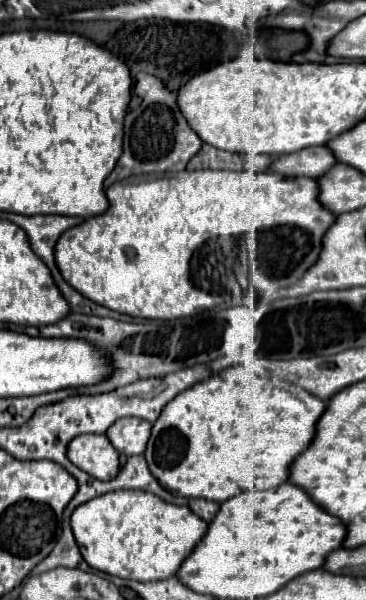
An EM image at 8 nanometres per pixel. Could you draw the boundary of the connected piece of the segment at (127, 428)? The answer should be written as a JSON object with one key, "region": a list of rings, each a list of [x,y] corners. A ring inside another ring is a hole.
{"region":[[[121,417],[107,429],[107,437],[113,447],[123,455],[141,455],[149,441],[151,423],[137,417]]]}

